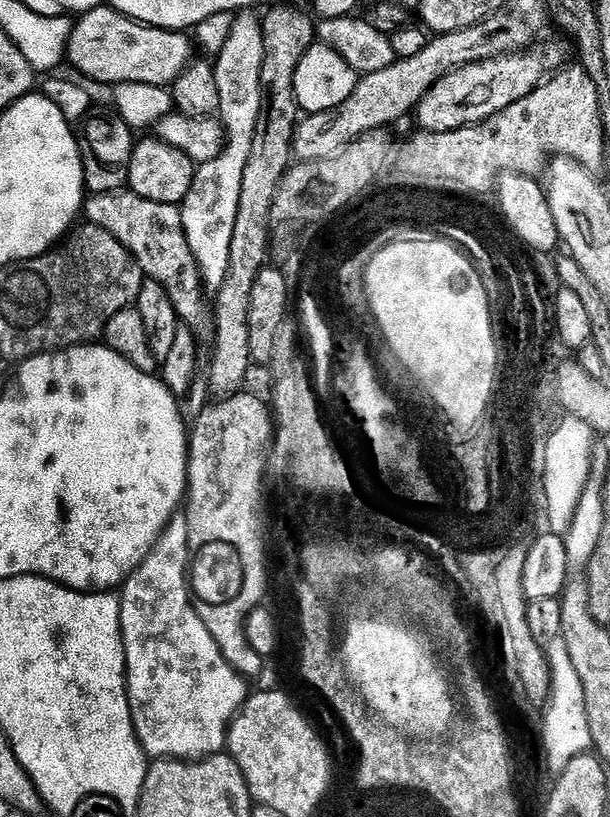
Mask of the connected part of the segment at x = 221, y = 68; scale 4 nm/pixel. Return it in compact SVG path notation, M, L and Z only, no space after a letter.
M240 10L231 17L232 25L220 52L215 53L218 119L224 126L226 143L220 156L199 165L192 184L242 184L242 174L256 137L256 123L262 111L260 70L264 57L261 17L252 10Z

